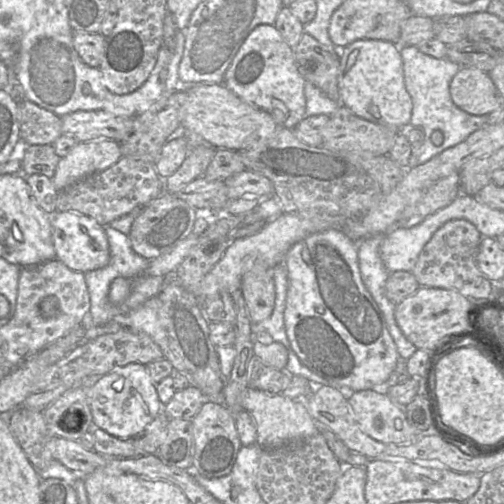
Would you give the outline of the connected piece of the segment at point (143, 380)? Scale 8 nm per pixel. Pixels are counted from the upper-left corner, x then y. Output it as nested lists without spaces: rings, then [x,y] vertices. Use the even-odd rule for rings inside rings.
[[[131,363],[118,367],[89,383],[86,389],[93,422],[96,428],[119,439],[129,439],[139,434],[162,411],[156,383],[153,382],[147,365]]]

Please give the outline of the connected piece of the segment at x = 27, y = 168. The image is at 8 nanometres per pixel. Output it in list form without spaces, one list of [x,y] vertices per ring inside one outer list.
[[[52,145],[24,146],[18,155],[20,155],[23,175],[40,174],[50,179],[60,160]]]

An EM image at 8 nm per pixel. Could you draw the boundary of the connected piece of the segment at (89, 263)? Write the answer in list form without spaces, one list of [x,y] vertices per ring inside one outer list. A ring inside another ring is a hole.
[[[73,211],[48,215],[51,217],[52,242],[56,259],[71,270],[83,273],[103,268],[108,264],[110,249],[103,225],[87,215]]]

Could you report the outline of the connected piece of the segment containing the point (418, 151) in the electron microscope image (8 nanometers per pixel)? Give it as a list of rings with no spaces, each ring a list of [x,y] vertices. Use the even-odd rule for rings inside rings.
[[[400,45],[399,50],[403,59],[405,87],[413,102],[410,124],[424,132],[424,141],[422,145],[419,148],[412,148],[411,156],[407,164],[407,169],[410,169],[429,161],[431,158],[440,154],[444,150],[464,141],[471,133],[487,124],[487,115],[469,114],[458,108],[453,103],[449,87],[453,76],[460,70],[460,65],[450,61],[447,58],[435,58],[433,56],[427,55],[420,51],[417,46]],[[437,130],[441,131],[444,137],[443,142],[440,145],[433,144],[431,139],[433,132]]]

